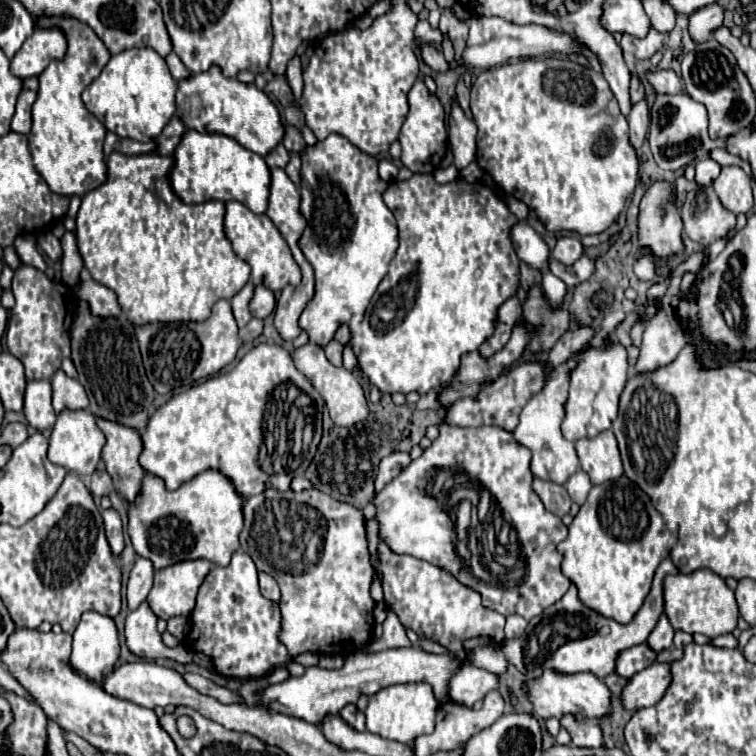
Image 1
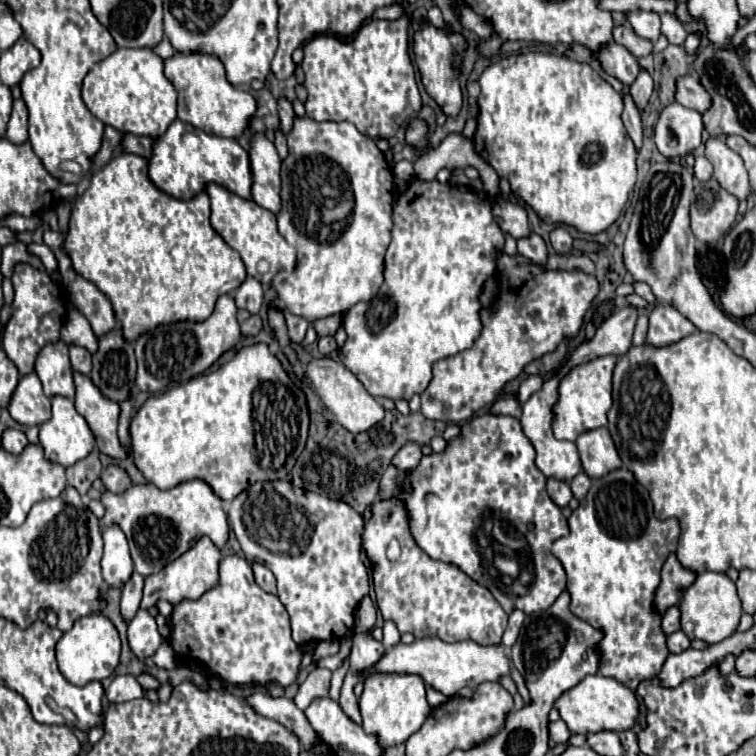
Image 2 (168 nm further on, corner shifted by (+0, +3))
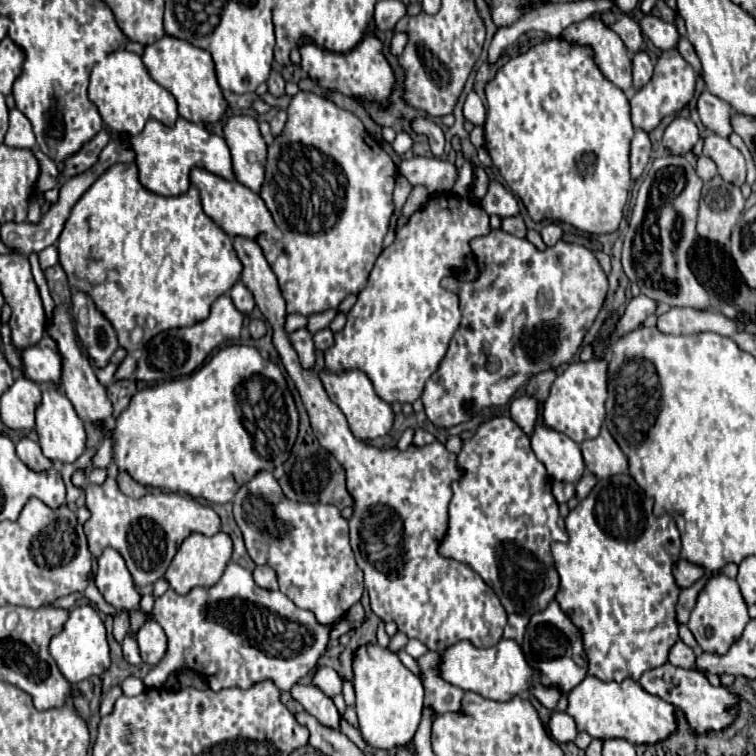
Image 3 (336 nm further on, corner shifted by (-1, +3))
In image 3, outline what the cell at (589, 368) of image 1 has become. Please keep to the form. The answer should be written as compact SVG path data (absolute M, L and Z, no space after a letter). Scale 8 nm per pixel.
M591 359L587 363L571 363L551 385L549 397L543 403L543 421L547 427L565 433L577 445L585 439L595 439L605 421L607 401L607 359Z

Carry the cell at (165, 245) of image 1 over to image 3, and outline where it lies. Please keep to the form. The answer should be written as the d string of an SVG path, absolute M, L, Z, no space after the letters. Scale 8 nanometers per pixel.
M117 163L113 165L111 169L107 169L87 191L85 195L75 203L73 211L71 211L71 217L67 219L65 223L65 229L59 237L59 263L63 265L67 277L69 277L69 285L71 289L77 289L77 291L85 291L87 295L93 297L97 309L111 321L111 325L115 327L117 331L117 337L119 337L119 345L125 347L129 353L137 349L137 345L131 343L131 331L139 325L145 329L145 335L147 339L151 339L153 335L161 333L161 331L167 331L167 329L177 329L177 327L189 327L189 325L195 325L203 319L209 317L209 309L211 309L211 303L221 297L223 293L227 293L231 289L231 285L235 285L239 279L241 279L241 271L243 271L243 265L231 245L231 237L221 229L217 227L201 209L201 199L199 199L199 191L197 187L191 185L191 195L179 195L179 197L163 197L163 195L155 195L151 193L149 189L145 189L139 179L137 179L137 165L135 163Z

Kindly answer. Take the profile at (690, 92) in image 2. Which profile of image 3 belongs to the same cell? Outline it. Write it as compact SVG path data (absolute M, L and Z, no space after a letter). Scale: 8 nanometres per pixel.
M707 89L697 99L697 113L699 113L703 125L721 137L729 137L729 133L733 131L729 125L731 111L733 111L731 105L727 105L723 99L715 97Z

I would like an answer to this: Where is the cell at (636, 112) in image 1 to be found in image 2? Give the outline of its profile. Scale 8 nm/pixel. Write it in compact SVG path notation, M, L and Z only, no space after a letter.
M642 69L640 75L636 77L636 81L630 85L630 95L632 95L634 103L638 105L638 109L642 111L652 95L652 75L646 69Z

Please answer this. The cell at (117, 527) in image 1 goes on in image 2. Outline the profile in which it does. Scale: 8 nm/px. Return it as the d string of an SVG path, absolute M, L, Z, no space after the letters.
M112 525L110 529L102 531L102 539L104 539L102 577L110 587L122 589L134 571L130 551L126 545L126 537L118 529L118 525Z

